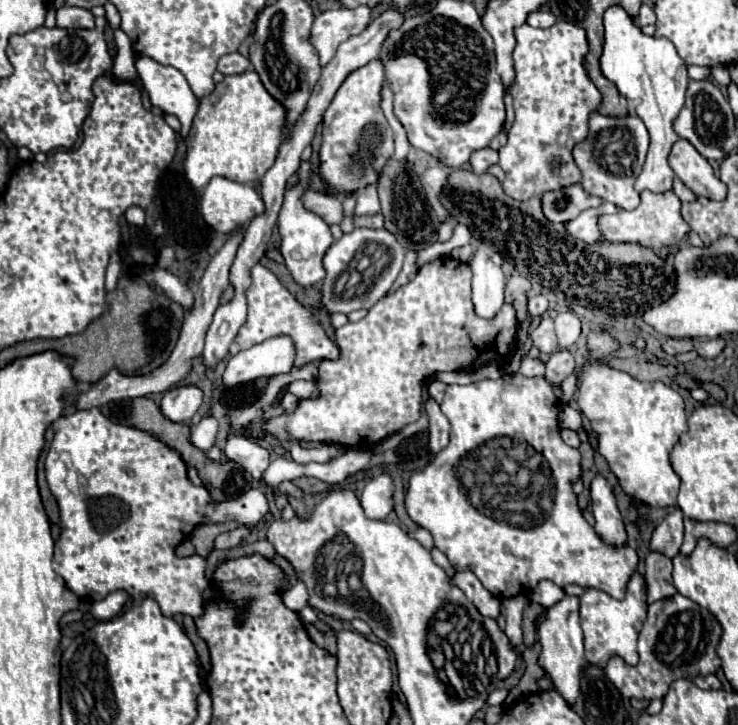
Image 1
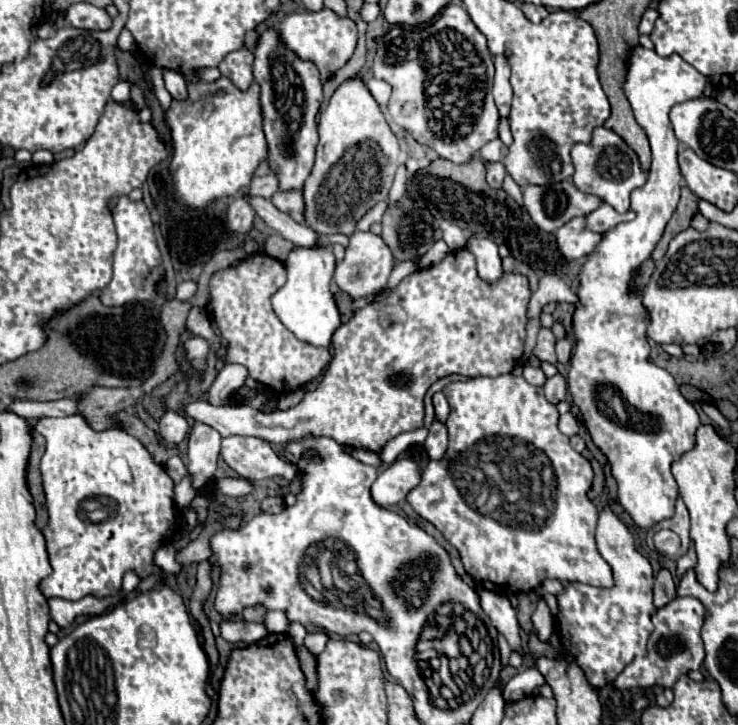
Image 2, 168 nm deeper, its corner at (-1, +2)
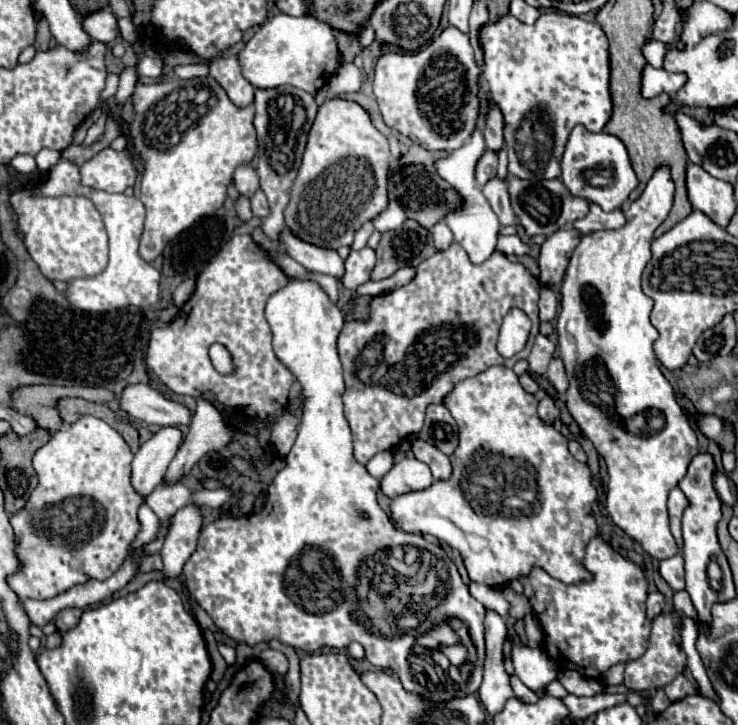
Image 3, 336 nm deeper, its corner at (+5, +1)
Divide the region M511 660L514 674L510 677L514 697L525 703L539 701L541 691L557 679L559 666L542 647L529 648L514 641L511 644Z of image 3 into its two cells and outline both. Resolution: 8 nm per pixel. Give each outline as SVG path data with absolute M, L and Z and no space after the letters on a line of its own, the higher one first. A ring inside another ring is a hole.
M514 641L511 644L511 660L514 674L535 693L541 693L545 686L557 679L559 666L542 647L529 648Z
M515 674L510 677L510 684L513 688L514 697L517 697L521 702L535 703L539 701L540 694L533 692L531 688L525 686L523 681Z

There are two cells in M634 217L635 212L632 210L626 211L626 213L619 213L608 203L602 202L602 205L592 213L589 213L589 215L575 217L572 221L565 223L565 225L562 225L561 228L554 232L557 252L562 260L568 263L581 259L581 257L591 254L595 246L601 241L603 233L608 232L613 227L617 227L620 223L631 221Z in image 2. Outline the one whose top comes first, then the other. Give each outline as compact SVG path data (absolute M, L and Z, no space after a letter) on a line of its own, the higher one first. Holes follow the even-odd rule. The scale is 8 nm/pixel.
M602 202L599 208L586 215L586 227L590 231L603 234L613 227L617 227L620 223L631 221L634 217L635 212L632 210L619 213L608 203Z
M586 216L573 218L555 231L554 235L557 252L568 263L591 254L602 236L586 227Z

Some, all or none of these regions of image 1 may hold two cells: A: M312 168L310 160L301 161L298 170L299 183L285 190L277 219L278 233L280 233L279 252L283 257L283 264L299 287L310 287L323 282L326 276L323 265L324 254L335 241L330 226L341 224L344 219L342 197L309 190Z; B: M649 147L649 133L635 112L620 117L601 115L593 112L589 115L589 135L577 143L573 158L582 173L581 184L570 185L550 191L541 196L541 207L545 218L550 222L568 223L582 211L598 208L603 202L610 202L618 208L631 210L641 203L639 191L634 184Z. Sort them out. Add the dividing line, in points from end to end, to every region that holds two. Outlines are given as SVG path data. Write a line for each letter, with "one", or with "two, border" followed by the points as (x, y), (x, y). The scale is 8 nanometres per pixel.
A: two, border (309, 190), (303, 194), (302, 203), (308, 209), (315, 212), (329, 226)
B: two, border (581, 184), (587, 192), (598, 196), (603, 201)

